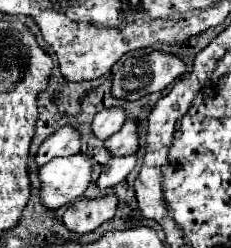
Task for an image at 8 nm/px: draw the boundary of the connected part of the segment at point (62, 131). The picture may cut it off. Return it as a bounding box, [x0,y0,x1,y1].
[37,126,81,166]

